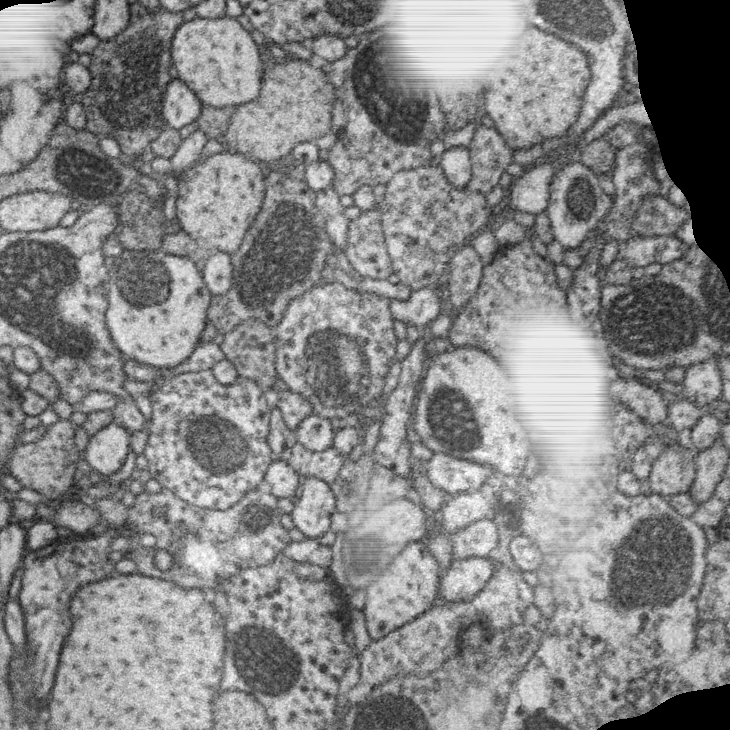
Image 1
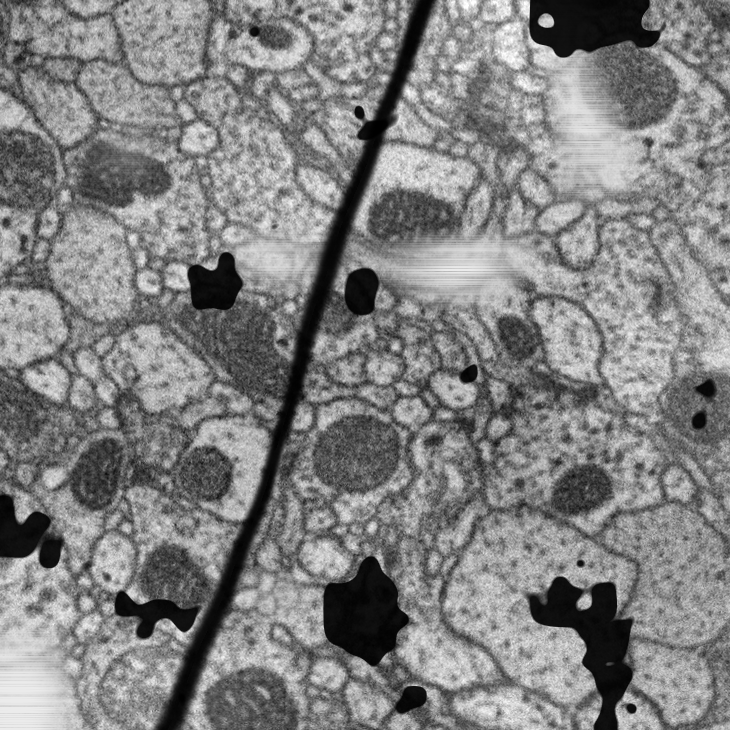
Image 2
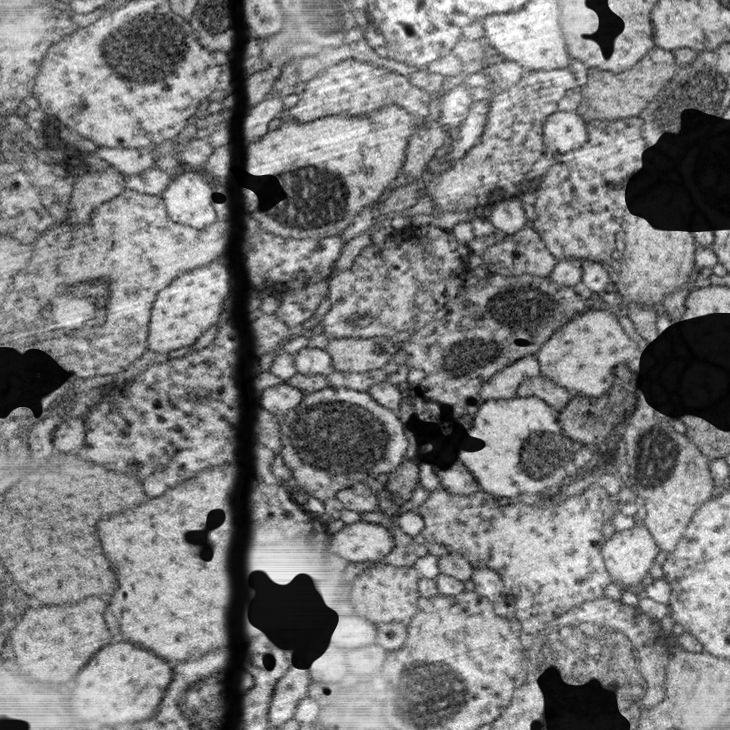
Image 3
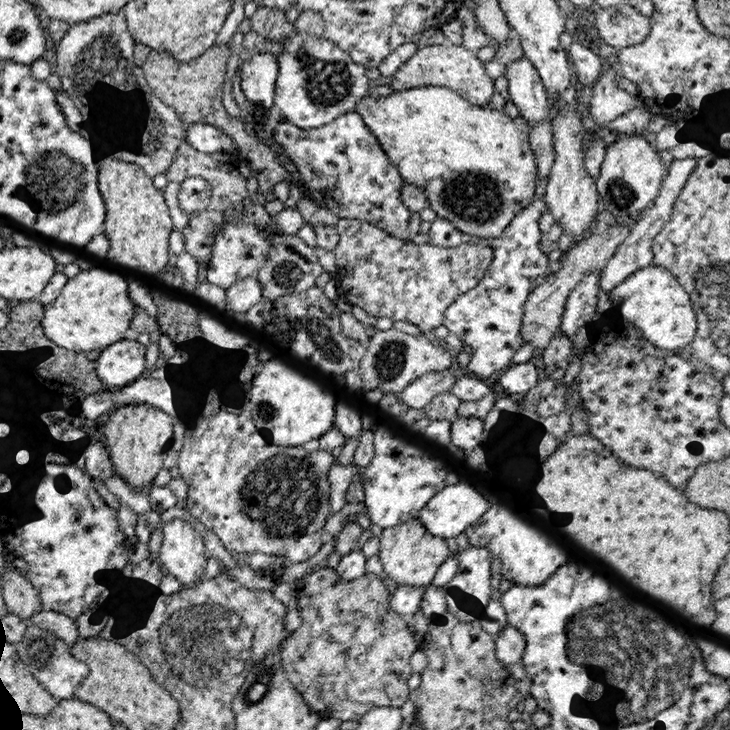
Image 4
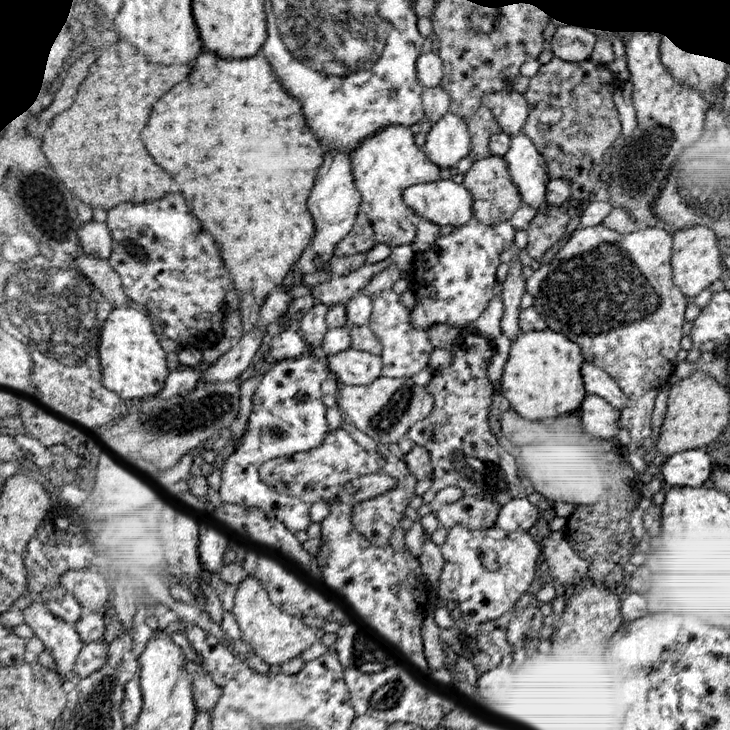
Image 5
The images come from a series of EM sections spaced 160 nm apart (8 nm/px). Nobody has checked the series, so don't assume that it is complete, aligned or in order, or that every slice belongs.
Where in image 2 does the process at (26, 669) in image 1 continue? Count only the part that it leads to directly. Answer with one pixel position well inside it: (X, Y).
(421, 644)

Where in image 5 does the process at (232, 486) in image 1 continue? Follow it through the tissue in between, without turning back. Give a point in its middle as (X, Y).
(406, 350)

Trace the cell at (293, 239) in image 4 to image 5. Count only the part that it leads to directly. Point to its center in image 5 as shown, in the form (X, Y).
(478, 512)

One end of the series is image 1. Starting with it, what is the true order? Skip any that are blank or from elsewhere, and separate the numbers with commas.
1, 2, 3, 4, 5

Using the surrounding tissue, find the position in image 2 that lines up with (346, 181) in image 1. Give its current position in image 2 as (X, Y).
(187, 247)

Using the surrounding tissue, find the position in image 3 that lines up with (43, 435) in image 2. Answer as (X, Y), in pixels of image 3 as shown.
(703, 428)

